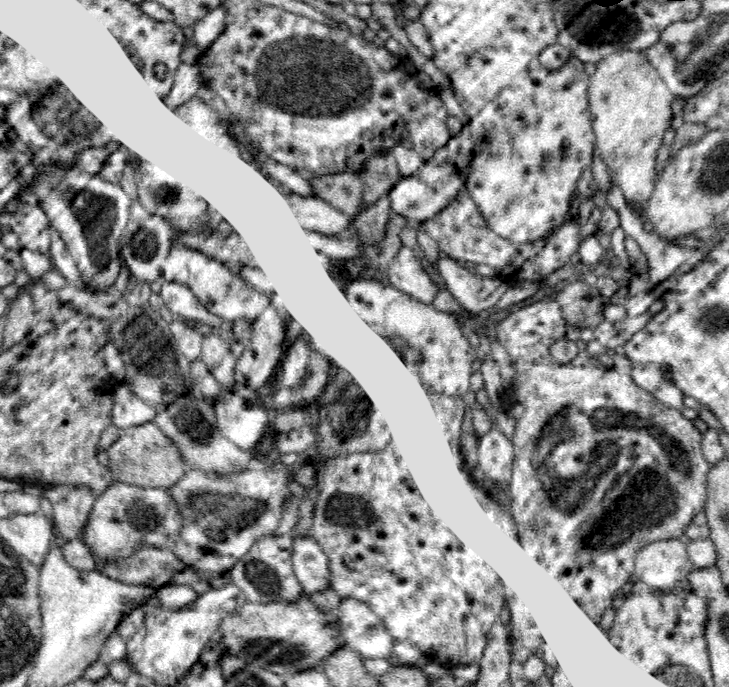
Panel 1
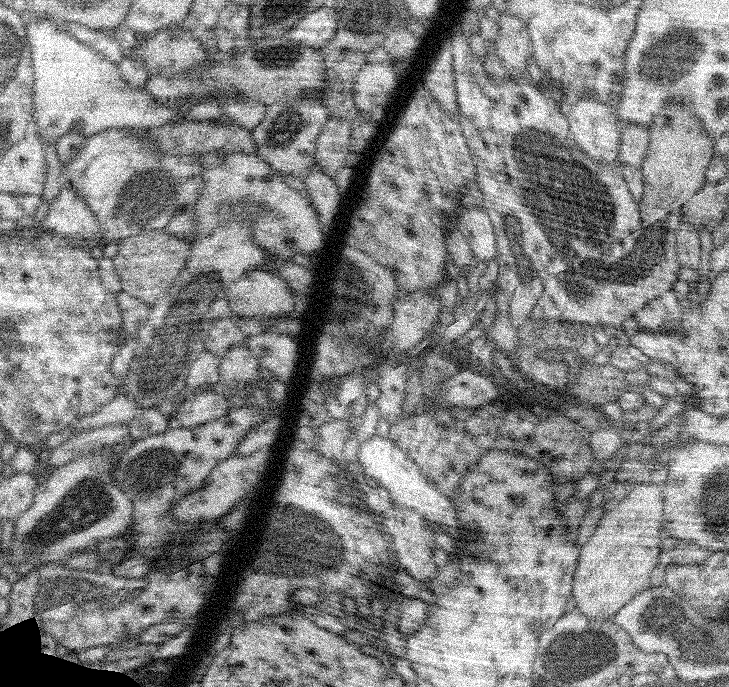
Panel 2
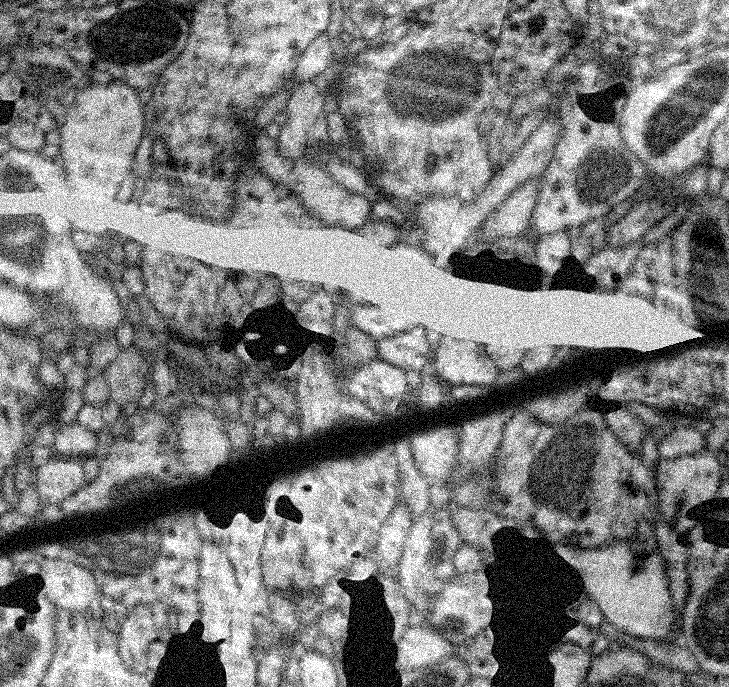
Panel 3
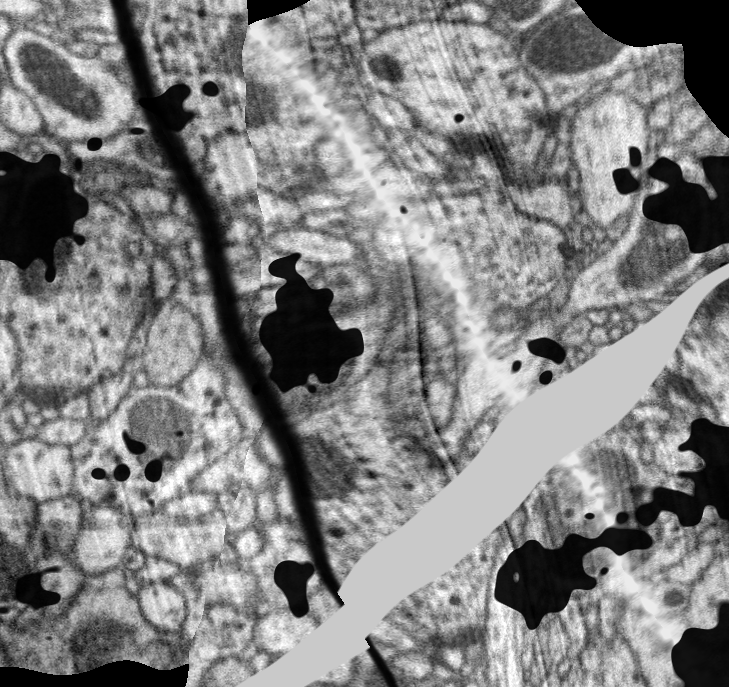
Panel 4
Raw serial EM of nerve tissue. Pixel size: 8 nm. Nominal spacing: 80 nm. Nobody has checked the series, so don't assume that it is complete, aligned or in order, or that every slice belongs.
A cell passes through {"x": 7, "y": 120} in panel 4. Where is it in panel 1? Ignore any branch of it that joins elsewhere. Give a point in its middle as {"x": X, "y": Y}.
{"x": 29, "y": 222}

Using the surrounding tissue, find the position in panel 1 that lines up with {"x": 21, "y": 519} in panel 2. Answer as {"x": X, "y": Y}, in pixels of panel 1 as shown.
{"x": 33, "y": 192}

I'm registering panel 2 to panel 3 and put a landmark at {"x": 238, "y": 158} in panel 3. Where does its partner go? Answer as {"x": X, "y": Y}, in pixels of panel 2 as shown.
{"x": 485, "y": 535}

